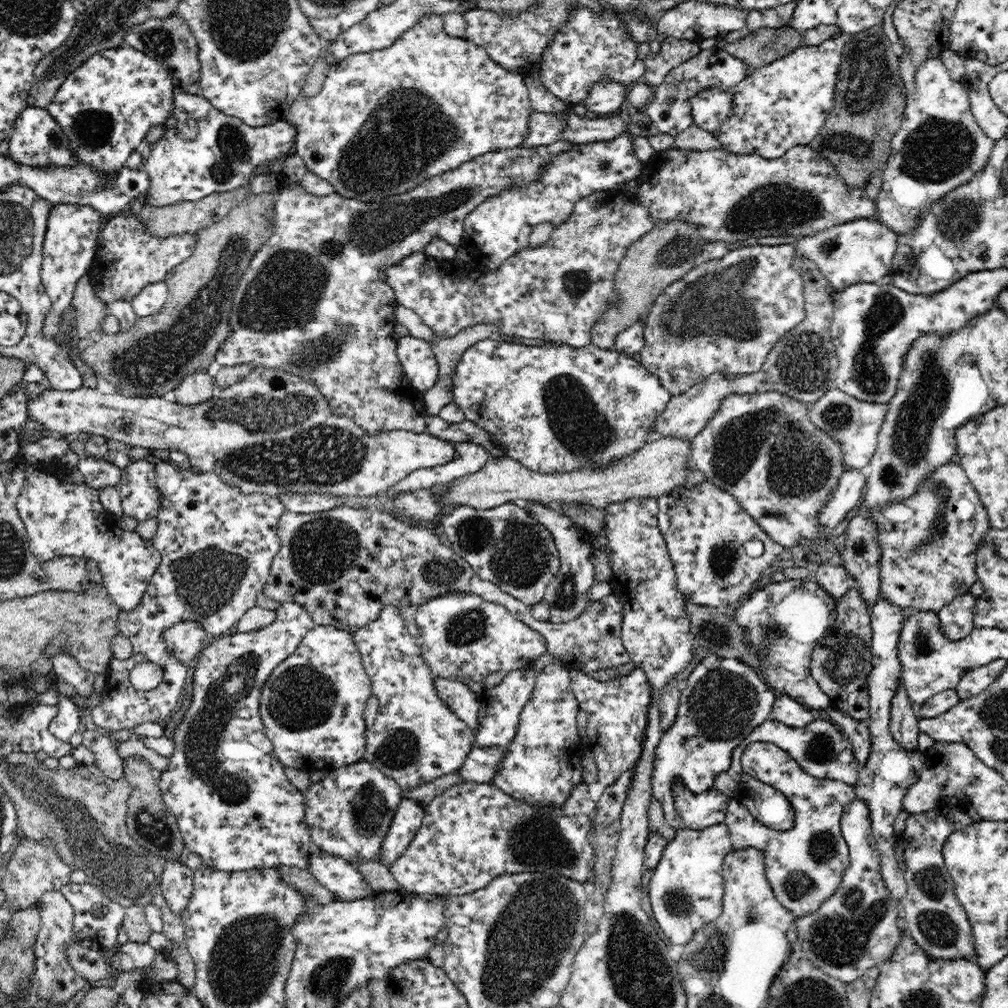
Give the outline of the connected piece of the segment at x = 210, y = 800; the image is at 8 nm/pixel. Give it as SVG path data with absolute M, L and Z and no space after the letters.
M281 603L275 610L276 620L257 631L239 632L230 635L222 635L222 638L210 643L207 648L199 654L198 666L193 666L194 680L192 680L192 701L188 712L184 714L178 728L172 732L173 751L169 756L170 764L164 772L157 773L159 786L164 804L166 804L169 815L173 816L178 823L186 848L194 854L198 854L203 864L212 867L214 870L224 872L236 872L240 870L252 870L252 868L277 868L281 865L295 866L302 870L310 866L311 855L316 852L317 847L312 843L312 838L305 821L306 800L304 794L297 790L286 777L285 767L280 763L278 757L273 753L273 744L265 735L264 723L259 713L261 690L264 682L268 680L272 670L283 663L284 660L296 652L304 635L311 631L315 624L308 616L305 608L296 603Z

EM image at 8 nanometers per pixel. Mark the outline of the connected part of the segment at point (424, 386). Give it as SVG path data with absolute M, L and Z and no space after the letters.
M411 335L399 337L397 356L402 364L403 374L411 380L409 387L423 394L428 392L438 378L438 362L430 344Z

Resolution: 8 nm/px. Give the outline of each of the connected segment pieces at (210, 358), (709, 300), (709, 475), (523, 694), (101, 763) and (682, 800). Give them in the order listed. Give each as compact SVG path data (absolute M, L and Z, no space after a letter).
M263 193L249 194L230 212L206 228L196 232L197 241L193 253L186 260L177 264L165 276L168 286L168 298L159 313L152 316L138 317L136 324L128 332L104 334L102 326L107 316L111 314L111 307L99 298L88 278L84 275L75 289L75 297L71 306L76 312L77 353L82 362L90 367L97 378L104 378L114 386L118 393L136 397L162 397L166 392L174 390L186 375L192 372L207 371L215 361L221 344L232 335L229 325L233 306L234 292L246 268L256 254L258 248L273 235L271 226L275 218L275 202L277 194Z
M780 244L732 248L720 260L695 264L688 274L663 290L646 318L640 318L645 324L645 344L637 355L638 362L656 375L672 396L686 392L711 375L725 375L734 382L739 375L758 372L776 342L807 314L800 263L794 245Z
M762 392L762 393L732 393L724 397L721 400L720 406L715 413L713 413L712 419L708 420L708 424L705 428L697 433L697 435L691 439L689 444L689 456L685 460L685 470L700 470L705 476L705 480L714 484L720 488L720 490L726 491L734 499L737 500L739 505L764 529L765 533L773 540L781 544L786 551L790 547L797 546L802 538L819 539L826 528L819 523L819 514L822 507L825 507L826 501L831 496L831 492L836 488L840 476L844 472L841 460L841 448L837 446L836 442L833 442L829 435L816 429L816 426L810 423L809 417L809 404L801 402L796 398L782 394L781 392Z
M532 667L510 671L504 676L500 684L480 691L478 694L479 724L474 732L474 746L480 748L496 746L507 748L511 744L519 725L520 713L532 694L535 678L536 675L534 675Z
M88 729L82 735L82 745L94 752L96 765L102 770L104 776L108 776L112 780L123 779L125 777L124 762L117 753L114 739L98 731Z
M679 780L672 784L672 797L675 814L681 818L684 828L694 831L724 823L732 800L714 787L694 794L688 787L681 786Z

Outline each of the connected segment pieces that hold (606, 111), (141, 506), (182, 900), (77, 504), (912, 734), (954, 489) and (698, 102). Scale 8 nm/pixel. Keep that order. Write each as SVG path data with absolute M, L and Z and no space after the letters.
M606 73L601 81L589 87L584 98L578 102L585 107L591 117L606 117L620 111L626 98L626 85Z
M146 459L129 461L123 468L119 484L116 486L120 498L123 514L135 518L138 522L144 522L148 518L157 516L160 508L160 491L157 490L156 483L153 482L153 466Z
M166 860L161 874L161 896L173 915L182 916L189 908L193 892L193 871L179 860Z
M29 464L25 469L25 481L21 485L16 508L20 518L24 521L32 554L40 563L54 563L62 556L92 558L98 563L108 596L121 610L130 612L139 607L152 576L160 567L160 551L156 550L152 540L144 540L136 532L120 530L119 517L104 509L102 502L98 499L98 490L88 486L85 482L82 484L60 482L58 477L49 474L44 468Z
M900 684L899 692L891 706L891 730L893 739L898 743L900 748L907 752L918 751L918 728L919 719L914 716L912 711L913 702L909 699L905 688Z
M950 462L933 469L908 497L869 506L866 514L869 515L869 522L873 523L873 538L881 550L878 558L878 587L879 596L885 602L910 611L938 613L957 596L970 592L972 585L978 581L975 555L981 537L991 526L979 494L962 465Z
M720 87L704 88L694 98L690 98L693 124L709 133L729 115L732 107L731 90L720 90Z

